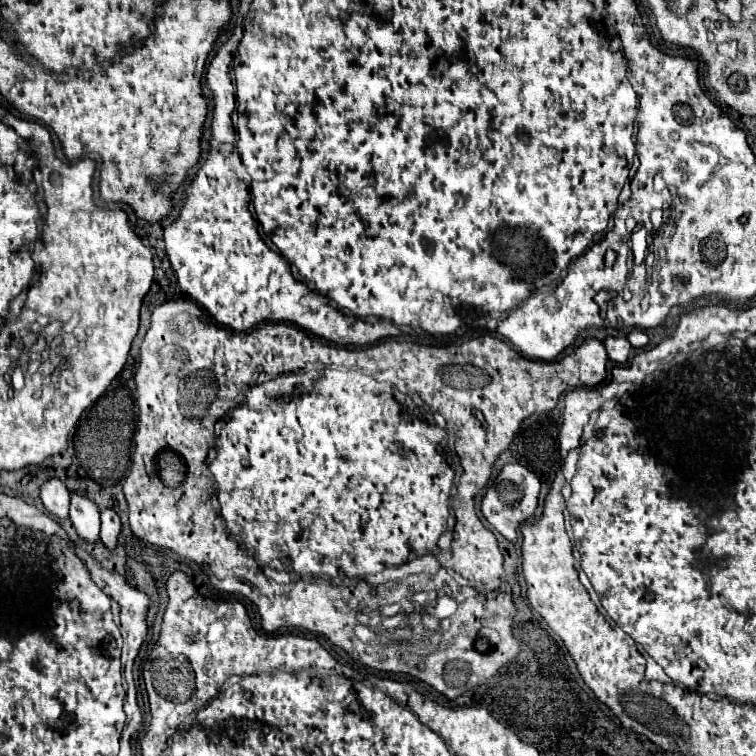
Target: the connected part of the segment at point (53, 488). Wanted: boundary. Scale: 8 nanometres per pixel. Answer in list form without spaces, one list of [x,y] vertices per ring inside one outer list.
[[[52,478],[48,480],[42,490],[40,490],[40,498],[44,502],[44,508],[58,520],[66,520],[68,518],[68,506],[70,506],[70,492],[66,490],[66,486]]]

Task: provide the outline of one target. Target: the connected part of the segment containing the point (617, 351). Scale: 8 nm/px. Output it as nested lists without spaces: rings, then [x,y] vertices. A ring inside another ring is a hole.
[[[624,336],[606,338],[604,346],[606,346],[606,350],[608,350],[608,358],[610,358],[612,362],[618,362],[618,364],[624,364],[624,362],[628,360],[628,356],[630,356],[630,350],[632,350],[628,338],[624,338]]]

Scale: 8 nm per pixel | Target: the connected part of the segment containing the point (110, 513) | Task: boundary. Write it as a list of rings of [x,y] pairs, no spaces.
[[[100,510],[100,518],[102,518],[102,532],[100,532],[100,540],[104,542],[104,546],[114,552],[118,546],[118,536],[122,530],[122,522],[118,518],[118,514],[114,510]]]

